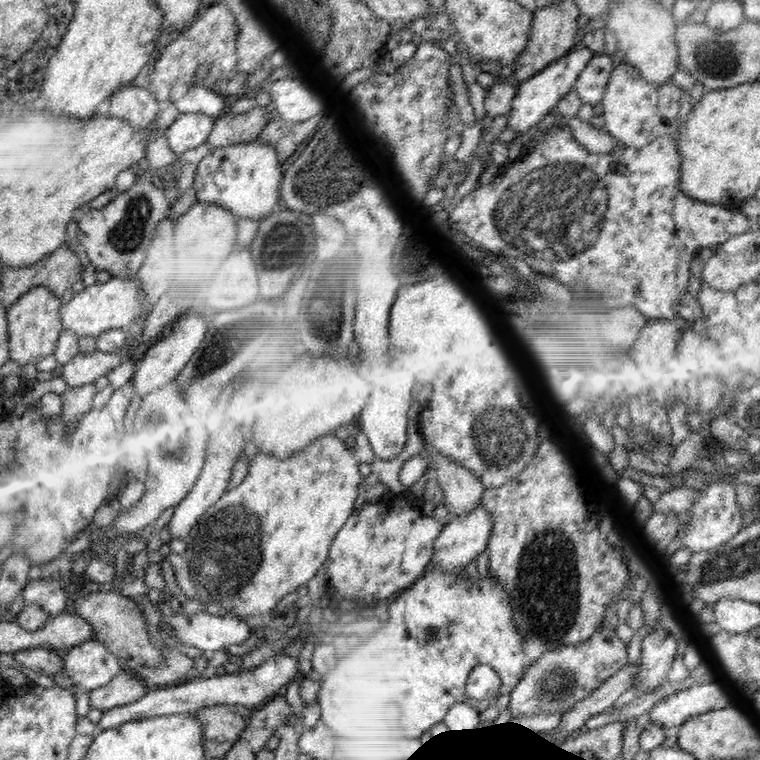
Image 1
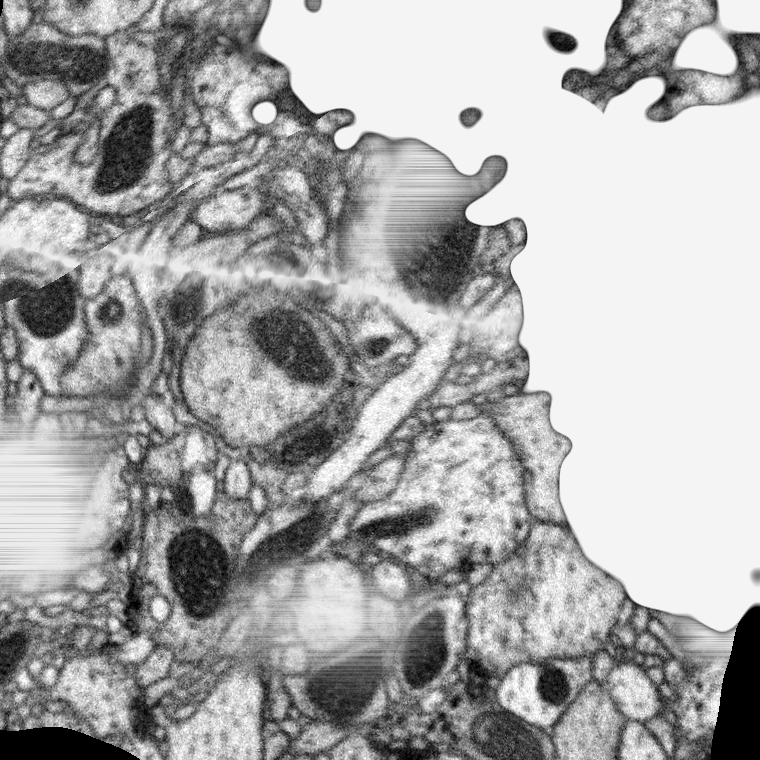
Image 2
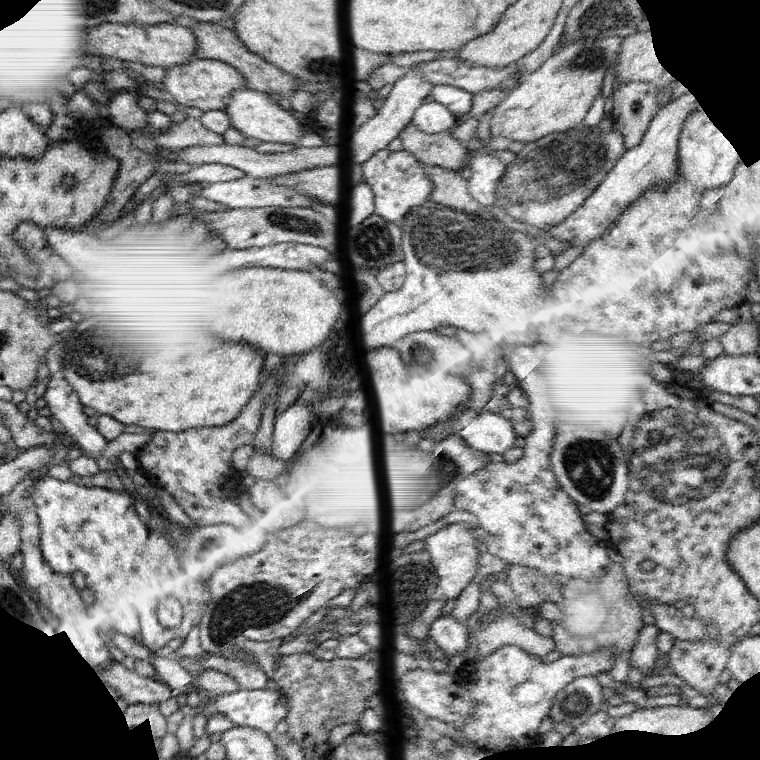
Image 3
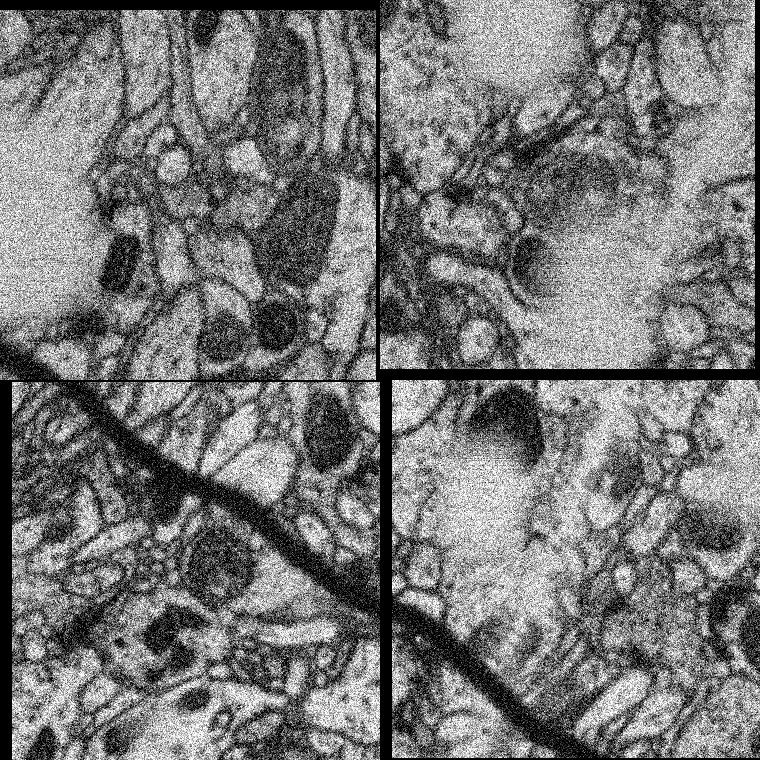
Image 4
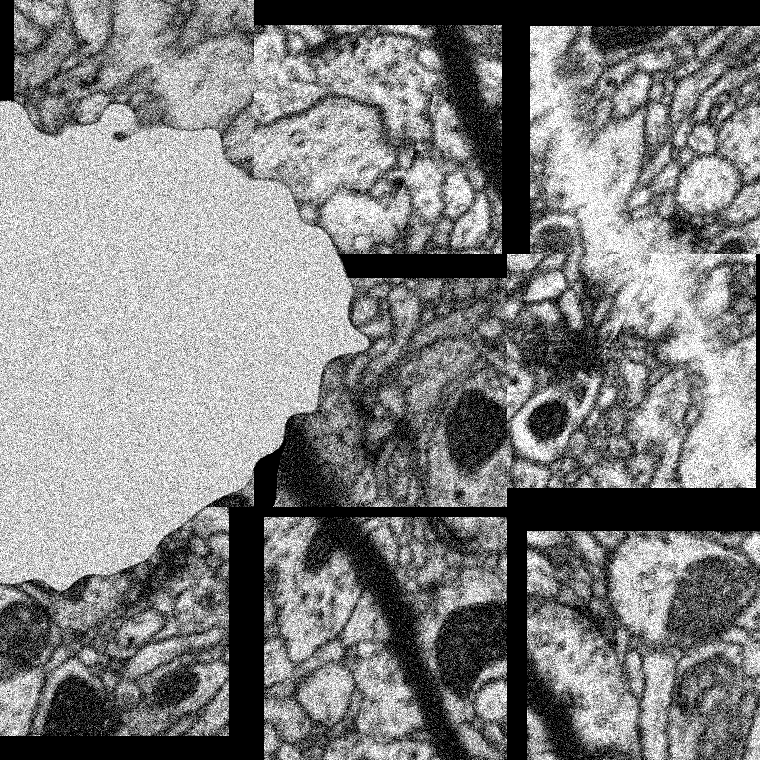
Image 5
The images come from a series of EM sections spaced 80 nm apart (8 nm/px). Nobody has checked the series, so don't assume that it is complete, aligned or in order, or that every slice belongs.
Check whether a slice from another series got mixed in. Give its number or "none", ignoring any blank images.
2

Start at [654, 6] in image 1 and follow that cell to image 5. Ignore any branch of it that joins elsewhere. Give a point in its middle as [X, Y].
[358, 226]

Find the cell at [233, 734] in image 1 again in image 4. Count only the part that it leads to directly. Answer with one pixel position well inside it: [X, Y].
[266, 726]

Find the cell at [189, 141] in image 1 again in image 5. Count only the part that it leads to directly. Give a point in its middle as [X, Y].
[92, 108]

